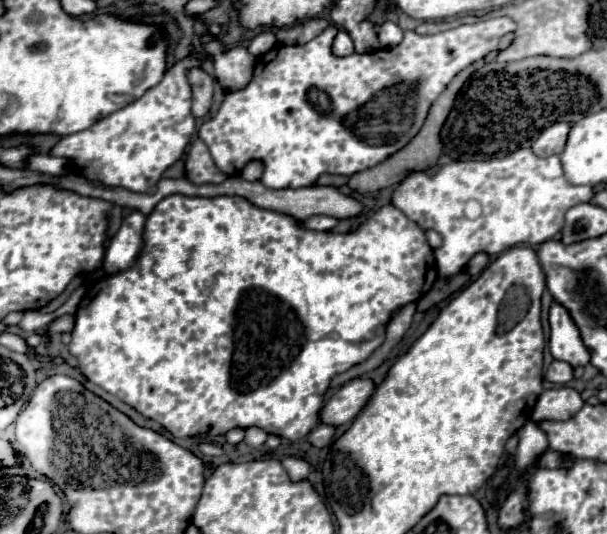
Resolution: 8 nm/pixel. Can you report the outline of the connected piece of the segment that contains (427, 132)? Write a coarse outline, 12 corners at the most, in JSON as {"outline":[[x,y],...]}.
{"outline":[[481,63],[469,65],[431,105],[427,121],[399,153],[351,175],[357,193],[401,183],[441,155],[439,131],[457,91]]}

